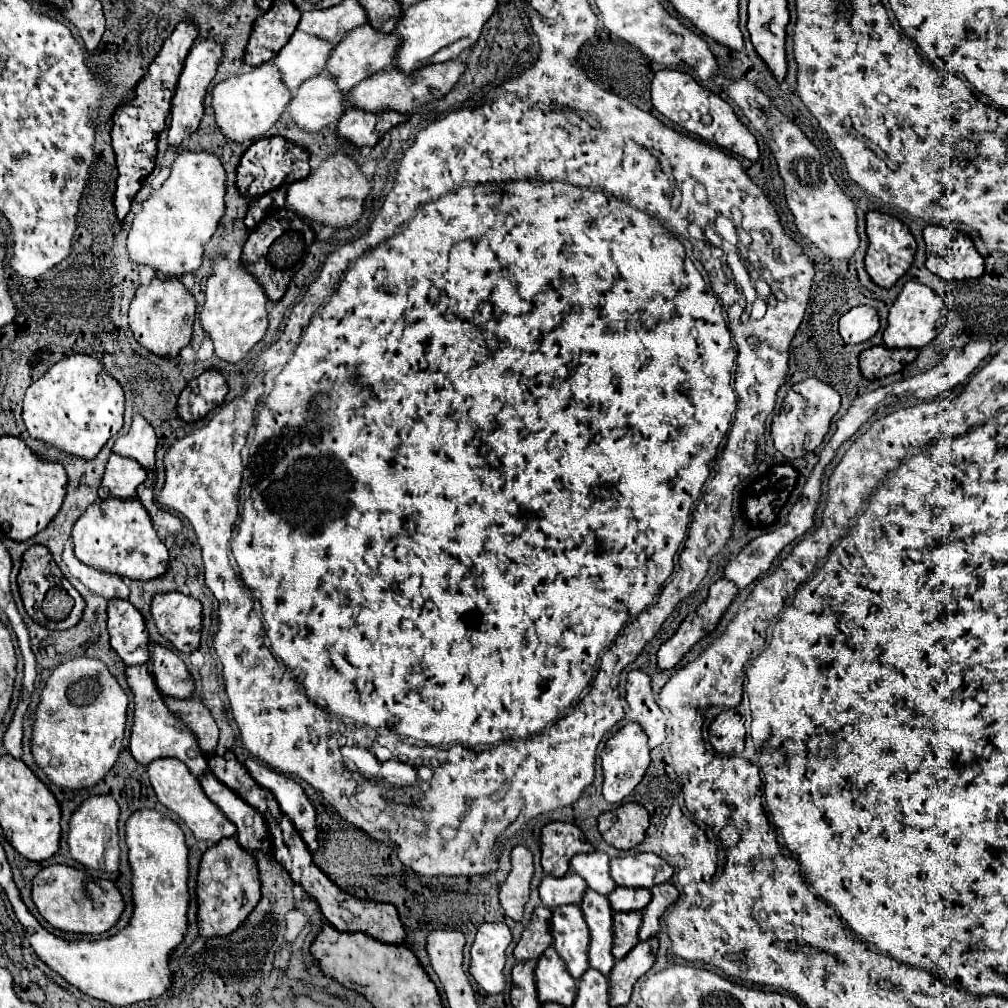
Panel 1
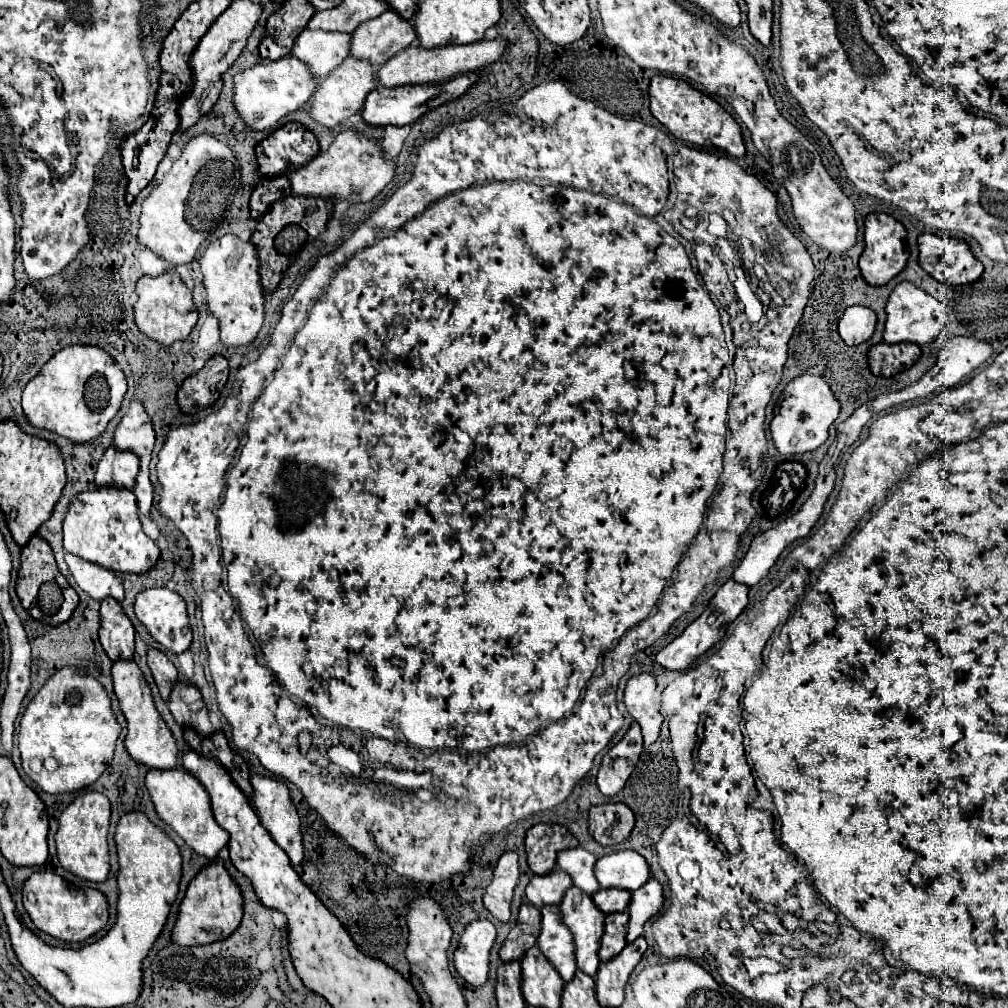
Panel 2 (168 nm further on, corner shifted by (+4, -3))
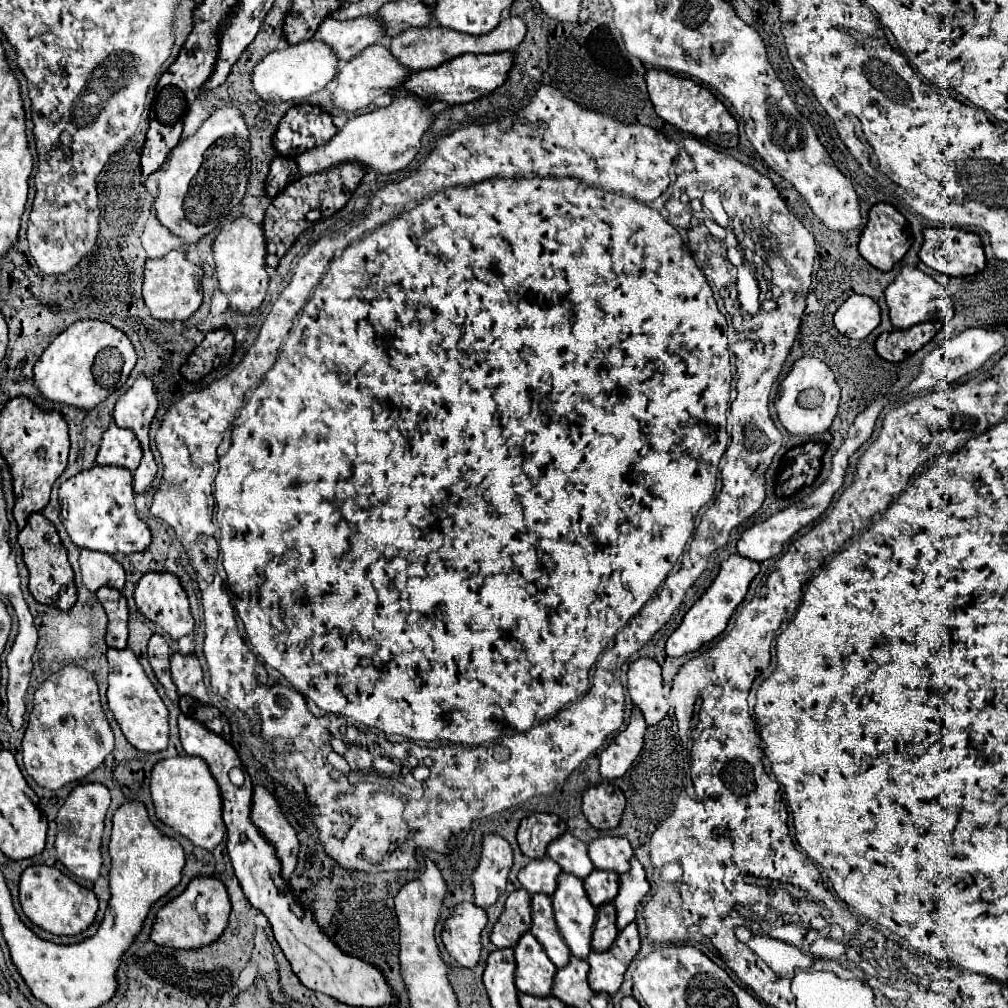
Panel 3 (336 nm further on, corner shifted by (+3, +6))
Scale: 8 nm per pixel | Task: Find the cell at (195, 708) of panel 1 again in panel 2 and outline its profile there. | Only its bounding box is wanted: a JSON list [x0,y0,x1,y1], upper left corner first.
[168,680,214,736]

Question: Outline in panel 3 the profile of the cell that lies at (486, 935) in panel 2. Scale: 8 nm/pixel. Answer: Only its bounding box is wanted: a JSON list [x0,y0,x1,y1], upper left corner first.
[443,903,487,969]

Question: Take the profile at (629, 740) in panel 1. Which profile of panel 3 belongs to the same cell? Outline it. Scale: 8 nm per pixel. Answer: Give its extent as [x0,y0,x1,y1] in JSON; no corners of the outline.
[599,709,647,779]

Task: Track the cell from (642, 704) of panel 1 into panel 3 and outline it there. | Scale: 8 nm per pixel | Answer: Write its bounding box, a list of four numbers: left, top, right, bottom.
[627,659,669,727]

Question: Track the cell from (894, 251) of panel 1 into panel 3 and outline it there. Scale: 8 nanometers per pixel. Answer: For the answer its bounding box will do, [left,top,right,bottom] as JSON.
[859,203,911,271]

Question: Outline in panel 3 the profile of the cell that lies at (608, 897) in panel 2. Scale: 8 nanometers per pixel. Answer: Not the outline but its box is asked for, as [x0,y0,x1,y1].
[583,869,619,907]

